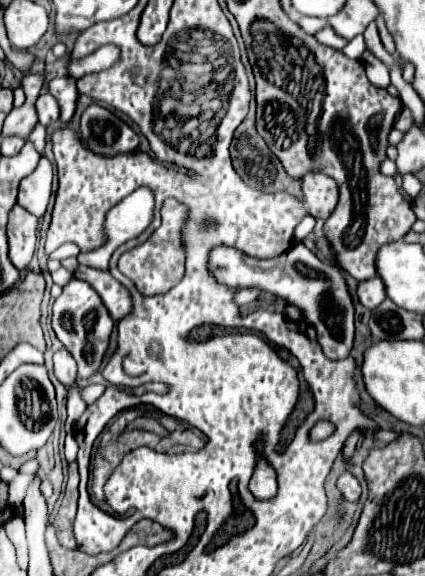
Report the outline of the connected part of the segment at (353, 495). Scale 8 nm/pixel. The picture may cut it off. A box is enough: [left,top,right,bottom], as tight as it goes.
[337,471,361,501]

